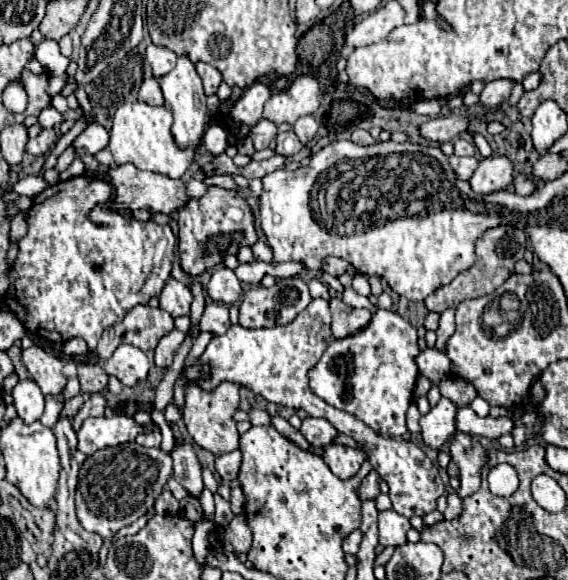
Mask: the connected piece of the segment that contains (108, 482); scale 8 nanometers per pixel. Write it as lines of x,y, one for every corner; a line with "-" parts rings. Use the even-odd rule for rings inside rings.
126,442
122,446
96,450
80,466
76,488
76,512
80,524
88,532
112,538
120,528
130,526
154,508
154,502
162,494
170,476
172,456
162,448
144,448
136,442

